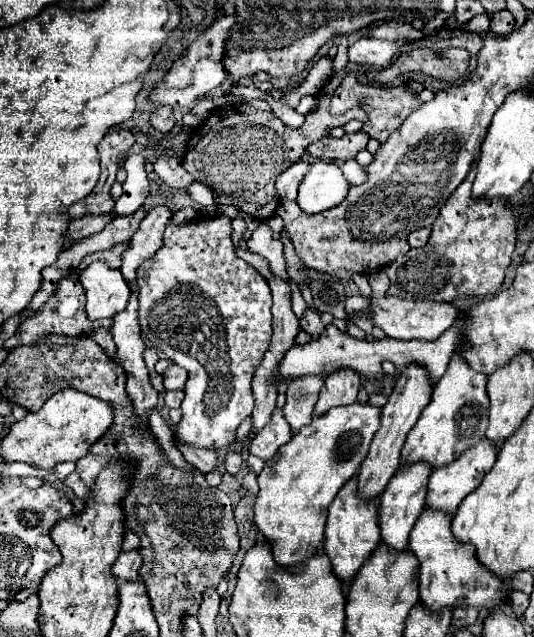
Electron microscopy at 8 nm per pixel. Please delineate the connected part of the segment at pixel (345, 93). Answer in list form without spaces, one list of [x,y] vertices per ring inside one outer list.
[[[348,72],[342,80],[342,84],[336,88],[334,96],[332,96],[332,112],[334,114],[342,114],[350,108],[354,108],[356,104],[366,104],[370,106],[368,112],[368,122],[364,124],[364,132],[380,142],[384,142],[394,130],[398,130],[402,126],[402,122],[422,104],[420,100],[416,100],[416,92],[406,90],[406,84],[402,86],[394,86],[394,88],[384,88],[384,86],[372,86],[372,84],[360,84],[358,76],[354,72]]]

